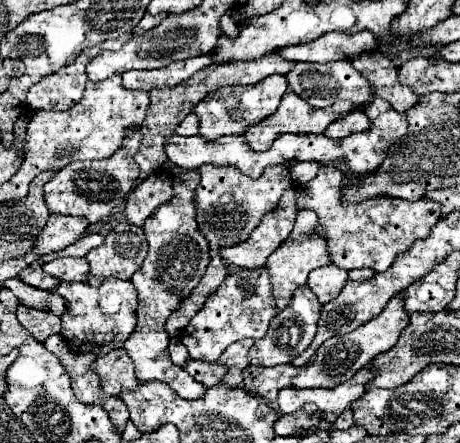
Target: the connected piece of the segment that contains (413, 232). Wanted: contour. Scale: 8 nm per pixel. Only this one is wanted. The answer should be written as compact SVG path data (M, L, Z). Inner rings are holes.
M320 166L320 172L314 180L298 188L296 208L314 210L318 216L316 236L322 236L328 244L330 260L338 268L372 268L376 272L386 272L398 254L406 252L414 240L424 240L430 236L430 230L440 218L440 204L432 200L408 202L402 198L378 196L360 204L342 204L340 190L346 174L334 166ZM374 208L374 218L368 210Z

